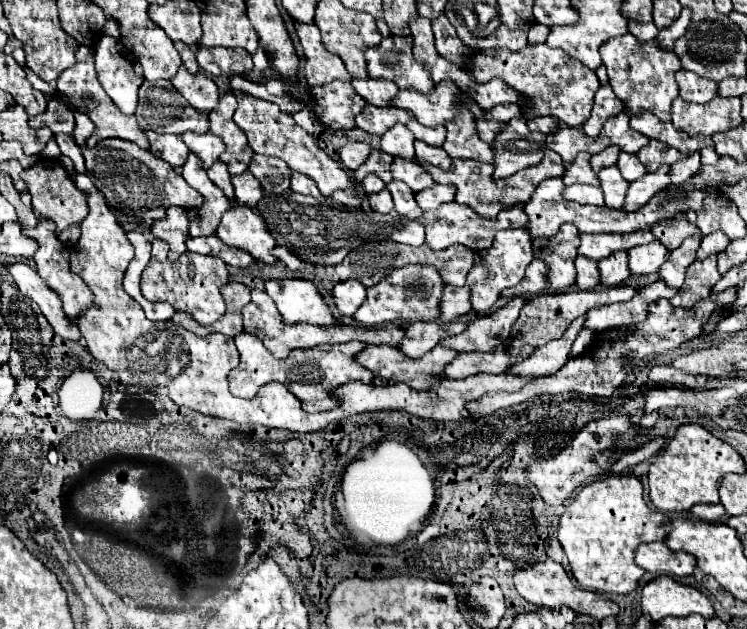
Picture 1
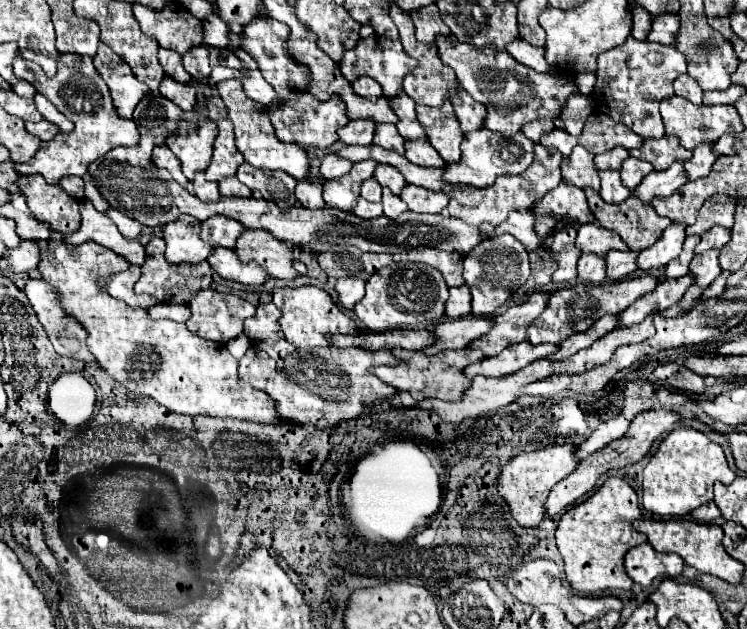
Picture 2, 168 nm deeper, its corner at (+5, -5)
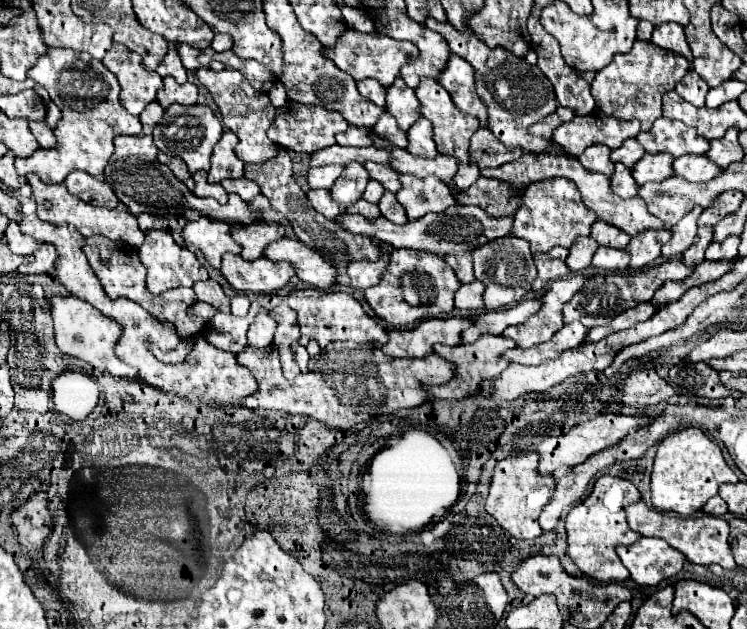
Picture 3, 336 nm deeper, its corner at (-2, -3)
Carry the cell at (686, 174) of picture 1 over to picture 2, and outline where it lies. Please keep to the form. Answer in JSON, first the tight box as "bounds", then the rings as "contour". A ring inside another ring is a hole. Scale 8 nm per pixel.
{"bounds":[685,144,721,180],"contour":[[[699,144],[693,150],[693,158],[685,162],[685,170],[689,174],[689,180],[703,178],[703,176],[707,176],[711,172],[711,166],[721,156],[721,154],[715,154],[715,150],[711,150],[711,146],[713,144]]]}

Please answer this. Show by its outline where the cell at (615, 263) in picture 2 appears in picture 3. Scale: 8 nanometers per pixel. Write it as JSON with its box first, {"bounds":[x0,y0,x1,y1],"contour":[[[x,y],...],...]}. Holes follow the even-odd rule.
{"bounds":[626,230,670,270],"contour":[[[658,230],[658,232],[642,232],[638,236],[634,236],[628,246],[626,252],[630,254],[630,270],[640,270],[644,266],[648,266],[650,262],[654,262],[660,256],[660,248],[662,242],[670,240],[670,232],[668,230]]]}

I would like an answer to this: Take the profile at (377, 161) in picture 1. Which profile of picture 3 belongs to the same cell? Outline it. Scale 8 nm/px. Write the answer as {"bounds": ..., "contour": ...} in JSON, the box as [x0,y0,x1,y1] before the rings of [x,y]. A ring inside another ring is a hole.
{"bounds":[330,162,370,209],"contour":[[[358,162],[348,164],[342,170],[342,174],[336,178],[334,186],[330,188],[330,194],[342,209],[346,209],[356,203],[364,194],[368,180],[370,180],[370,176],[362,164],[358,164]]]}

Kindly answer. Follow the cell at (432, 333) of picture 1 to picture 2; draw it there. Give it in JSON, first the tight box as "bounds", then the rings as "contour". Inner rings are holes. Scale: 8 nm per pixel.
{"bounds":[425,318,493,354],"contour":[[[459,318],[459,320],[447,320],[435,328],[437,342],[429,348],[425,348],[425,354],[437,354],[441,350],[463,350],[469,346],[469,342],[481,338],[491,330],[493,322],[489,318]]]}

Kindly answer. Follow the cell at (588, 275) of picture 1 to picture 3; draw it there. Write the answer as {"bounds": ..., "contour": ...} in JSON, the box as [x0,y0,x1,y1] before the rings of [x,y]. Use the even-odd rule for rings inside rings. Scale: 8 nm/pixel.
{"bounds":[592,246,628,272],"contour":[[[600,246],[592,258],[592,266],[602,268],[602,270],[610,270],[610,272],[622,272],[628,268],[628,256],[624,250]]]}

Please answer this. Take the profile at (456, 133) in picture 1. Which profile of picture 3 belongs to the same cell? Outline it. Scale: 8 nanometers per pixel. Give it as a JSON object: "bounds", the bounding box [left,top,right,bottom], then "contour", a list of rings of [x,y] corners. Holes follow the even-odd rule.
{"bounds":[416,80,480,190],"contour":[[[424,80],[418,88],[416,88],[416,96],[420,100],[420,108],[422,108],[422,116],[426,120],[432,122],[434,126],[434,140],[436,146],[442,154],[450,154],[458,160],[458,174],[453,178],[456,187],[460,190],[469,188],[480,176],[480,169],[476,164],[470,162],[470,136],[478,130],[478,120],[474,120],[474,116],[466,116],[462,112],[458,112],[458,108],[454,108],[454,102],[450,100],[450,94],[434,80]]]}

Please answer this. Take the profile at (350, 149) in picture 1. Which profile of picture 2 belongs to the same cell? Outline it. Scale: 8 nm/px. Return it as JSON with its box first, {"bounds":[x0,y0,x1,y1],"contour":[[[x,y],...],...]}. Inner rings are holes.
{"bounds":[319,154,353,180],"contour":[[[327,154],[323,160],[321,160],[321,168],[319,168],[319,176],[323,180],[333,180],[333,178],[339,178],[343,174],[347,174],[351,170],[353,162],[345,160],[345,158],[339,158],[335,154]]]}

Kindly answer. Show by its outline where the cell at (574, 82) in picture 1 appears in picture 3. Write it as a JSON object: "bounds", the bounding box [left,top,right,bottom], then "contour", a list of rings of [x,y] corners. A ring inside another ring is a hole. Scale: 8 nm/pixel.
{"bounds":[426,20,558,152],"contour":[[[426,20],[426,26],[442,34],[448,40],[450,50],[472,64],[476,92],[488,108],[488,128],[494,132],[494,136],[510,148],[522,146],[524,150],[528,148],[528,152],[544,152],[550,141],[528,134],[530,124],[544,120],[558,108],[554,86],[550,84],[550,80],[546,80],[542,70],[538,66],[530,66],[526,60],[514,56],[512,52],[504,52],[502,48],[488,48],[486,44],[482,44],[482,40],[478,40],[478,36],[462,34],[456,28],[450,28],[448,22]]]}

